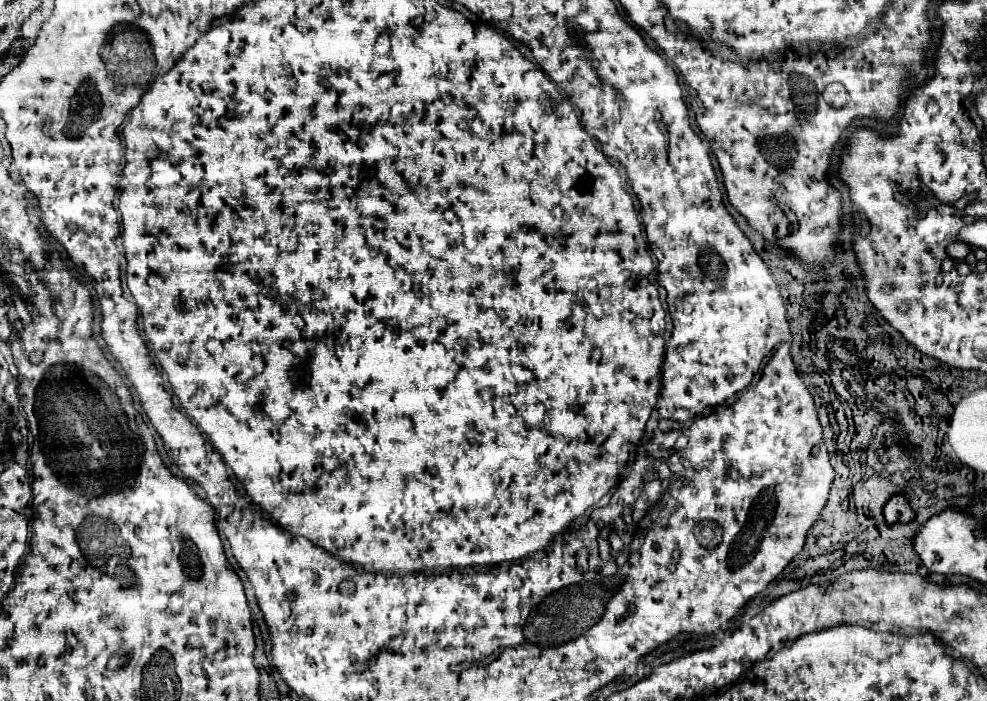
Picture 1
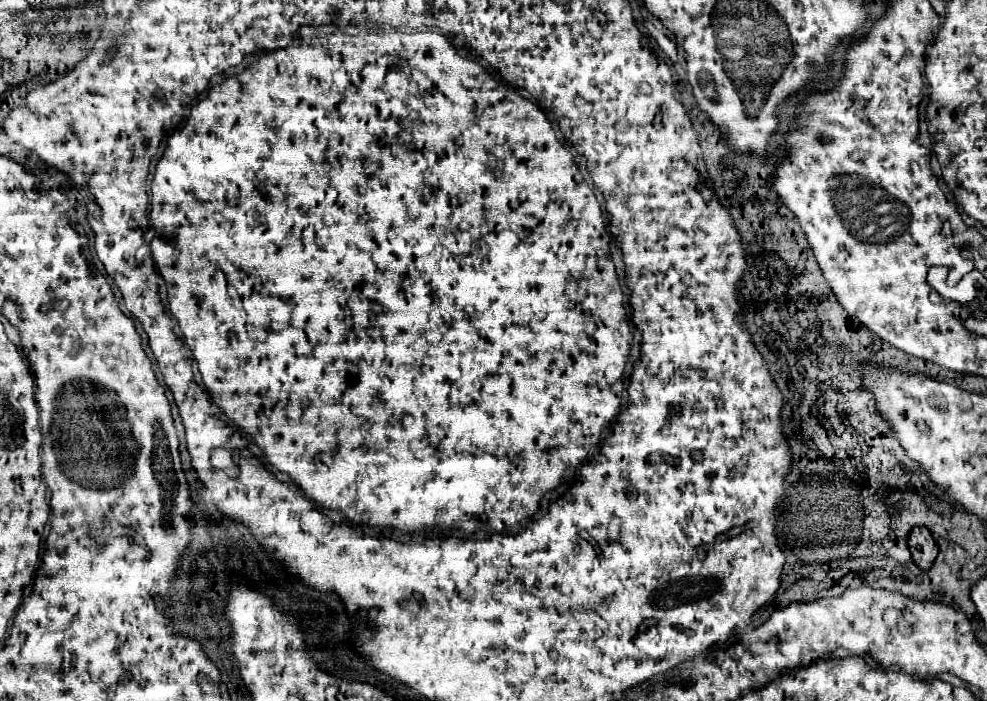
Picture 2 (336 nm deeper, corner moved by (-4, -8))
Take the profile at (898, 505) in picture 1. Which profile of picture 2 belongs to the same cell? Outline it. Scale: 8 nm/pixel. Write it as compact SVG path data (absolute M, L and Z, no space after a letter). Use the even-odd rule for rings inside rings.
M914 527L908 535L908 549L912 553L914 563L920 569L930 569L936 555L938 555L938 545L932 533L926 527Z

